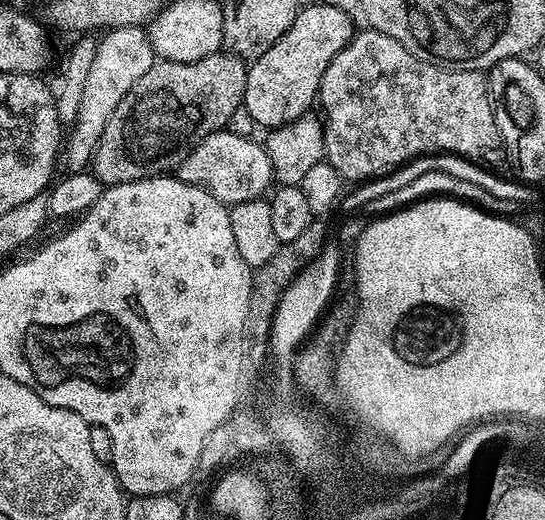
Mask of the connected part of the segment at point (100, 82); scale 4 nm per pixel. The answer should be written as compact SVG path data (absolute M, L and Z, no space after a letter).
M118 27L105 32L97 45L96 55L82 93L82 101L71 135L66 139L64 153L68 155L69 168L85 168L93 158L95 147L112 112L140 79L156 62L149 34L141 27Z

